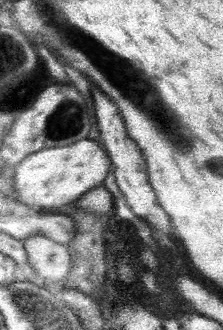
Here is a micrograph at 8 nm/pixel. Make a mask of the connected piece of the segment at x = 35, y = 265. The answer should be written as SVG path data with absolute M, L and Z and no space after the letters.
M30 236L23 241L28 262L38 276L58 282L66 278L71 269L71 256L66 245L50 240L46 236Z

